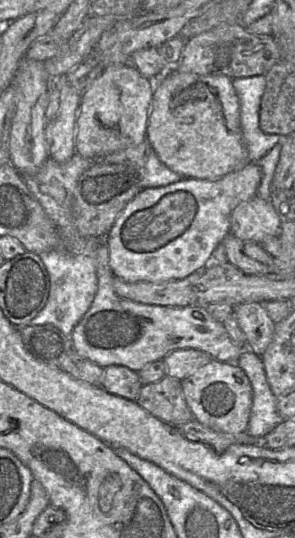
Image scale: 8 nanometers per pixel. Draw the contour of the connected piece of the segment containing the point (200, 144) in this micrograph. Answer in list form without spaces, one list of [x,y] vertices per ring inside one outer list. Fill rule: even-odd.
[[[171,70],[153,91],[147,140],[160,161],[183,178],[217,180],[250,163],[244,143],[240,102],[232,79]]]

